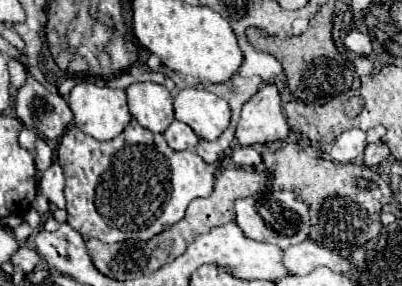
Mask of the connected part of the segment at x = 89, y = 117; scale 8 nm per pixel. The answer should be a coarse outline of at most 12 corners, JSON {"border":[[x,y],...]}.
{"border":[[80,83],[68,95],[74,123],[110,141],[130,123],[122,89]]}

